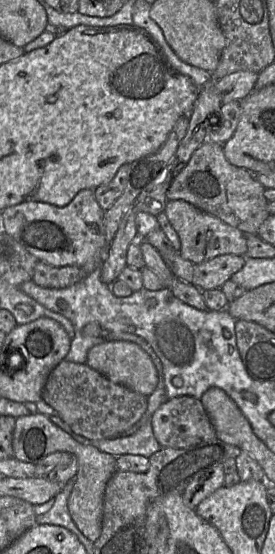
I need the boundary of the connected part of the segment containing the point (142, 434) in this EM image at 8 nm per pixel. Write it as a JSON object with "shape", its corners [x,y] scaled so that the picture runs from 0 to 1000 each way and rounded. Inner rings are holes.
{"shape":[[[538,740],[462,783],[415,792],[320,794],[320,801],[418,825],[447,819],[480,819],[542,827],[585,810],[585,803],[556,782],[553,749],[538,749],[535,744]]]}

